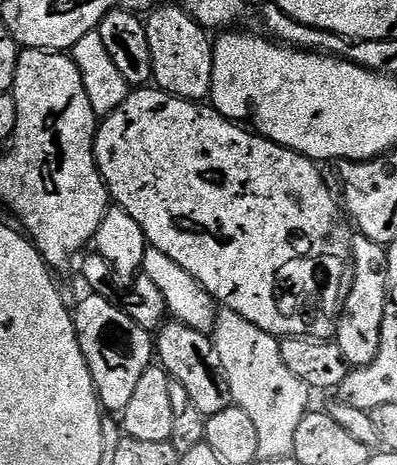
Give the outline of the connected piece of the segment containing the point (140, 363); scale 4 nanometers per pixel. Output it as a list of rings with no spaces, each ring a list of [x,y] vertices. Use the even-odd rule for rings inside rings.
[[[86,294],[86,297],[83,298],[82,301],[79,302],[78,305],[73,305],[72,308],[72,315],[74,318],[74,329],[76,330],[76,334],[78,335],[78,341],[80,342],[80,350],[84,354],[84,358],[88,362],[88,370],[92,374],[92,382],[94,383],[94,389],[98,391],[98,402],[102,405],[103,409],[107,413],[114,412],[114,414],[120,414],[123,410],[126,409],[128,406],[128,401],[132,399],[132,394],[136,391],[136,386],[140,382],[141,376],[144,374],[144,370],[148,370],[156,360],[156,344],[155,341],[152,339],[151,333],[146,332],[141,328],[137,322],[131,318],[125,310],[120,307],[117,303],[113,304],[113,299],[100,296],[97,294]]]

